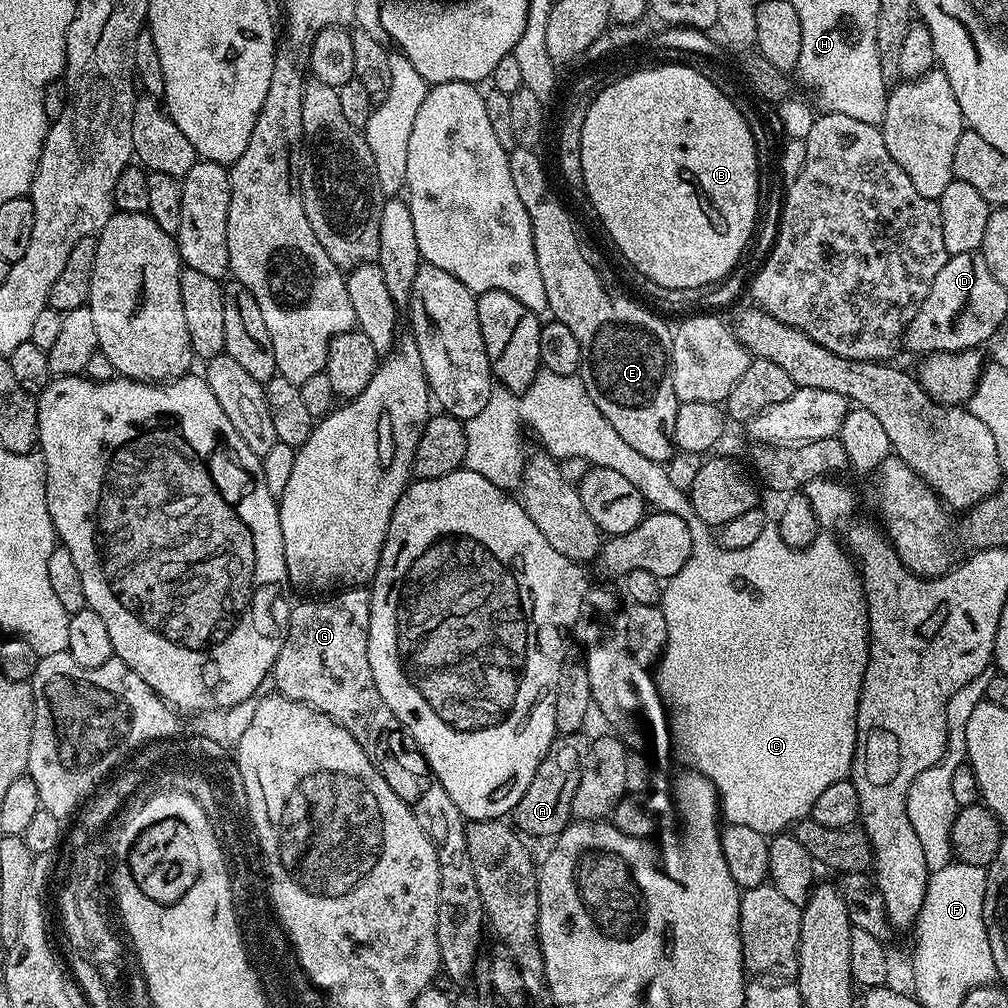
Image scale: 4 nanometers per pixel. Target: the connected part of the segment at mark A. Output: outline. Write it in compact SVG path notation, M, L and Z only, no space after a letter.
M580 732L557 735L552 741L550 750L546 750L546 758L538 762L538 770L534 770L534 778L530 778L530 786L526 786L526 794L518 798L516 807L510 813L511 823L525 837L555 838L568 827L573 819L574 790L578 790L578 778L582 774L582 762L586 758L589 743L589 737L584 737Z

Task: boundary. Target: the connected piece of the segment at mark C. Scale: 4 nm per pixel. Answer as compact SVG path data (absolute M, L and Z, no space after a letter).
M765 526L762 534L758 534L746 549L748 552L741 552L739 548L721 548L716 542L693 543L686 566L682 566L682 570L669 578L662 588L659 605L666 618L666 646L654 677L667 709L675 755L680 755L689 769L710 778L720 797L720 810L727 823L750 826L758 830L758 834L771 838L805 819L818 794L822 794L830 782L842 779L840 764L849 763L850 717L860 697L868 665L868 605L864 602L864 587L853 557L845 551L841 541L839 544L826 530L820 530L812 544L794 549L783 542L775 527Z

